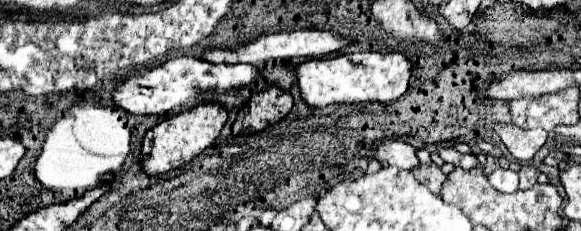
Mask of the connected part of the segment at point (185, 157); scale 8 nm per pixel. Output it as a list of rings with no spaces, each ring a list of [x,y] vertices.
[[[205,102],[191,110],[179,112],[167,120],[163,120],[159,126],[147,132],[143,140],[143,156],[145,156],[145,172],[149,174],[167,174],[171,170],[181,168],[183,164],[189,164],[197,154],[201,154],[207,146],[213,144],[213,140],[219,136],[223,124],[227,122],[227,110],[217,102]]]

